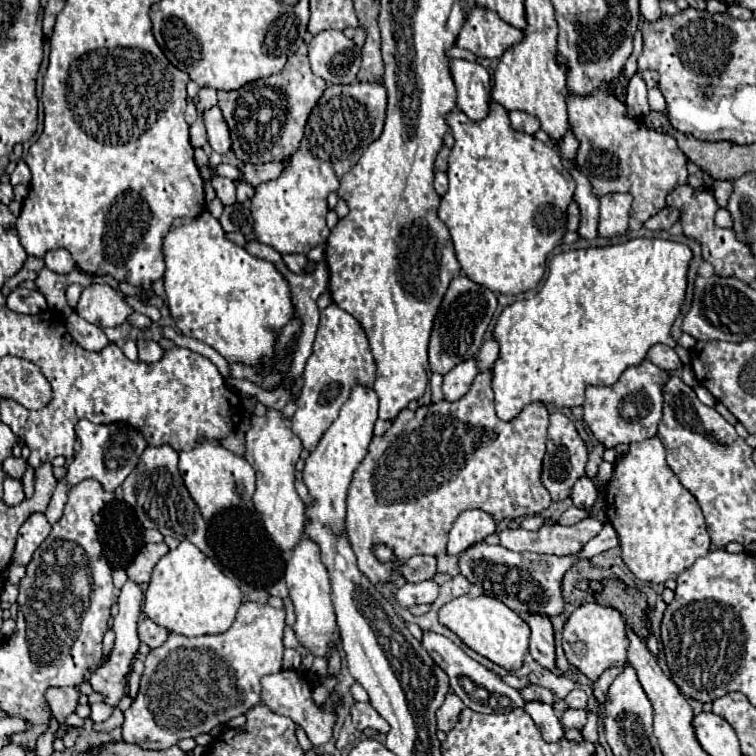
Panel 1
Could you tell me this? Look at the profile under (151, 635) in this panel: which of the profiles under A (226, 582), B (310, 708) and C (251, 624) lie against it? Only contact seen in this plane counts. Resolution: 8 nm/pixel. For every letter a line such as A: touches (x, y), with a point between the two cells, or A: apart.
A: touches (155, 623)
B: apart
C: touches (163, 643)

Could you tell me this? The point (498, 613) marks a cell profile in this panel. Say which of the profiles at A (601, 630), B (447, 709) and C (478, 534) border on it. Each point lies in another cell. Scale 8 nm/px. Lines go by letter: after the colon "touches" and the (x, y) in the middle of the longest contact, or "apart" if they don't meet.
A: apart
B: apart
C: apart

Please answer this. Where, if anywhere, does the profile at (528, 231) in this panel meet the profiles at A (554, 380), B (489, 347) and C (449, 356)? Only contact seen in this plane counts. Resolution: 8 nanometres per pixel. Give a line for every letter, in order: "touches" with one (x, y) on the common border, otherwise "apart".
A: touches (546, 264)
B: apart
C: touches (479, 284)

